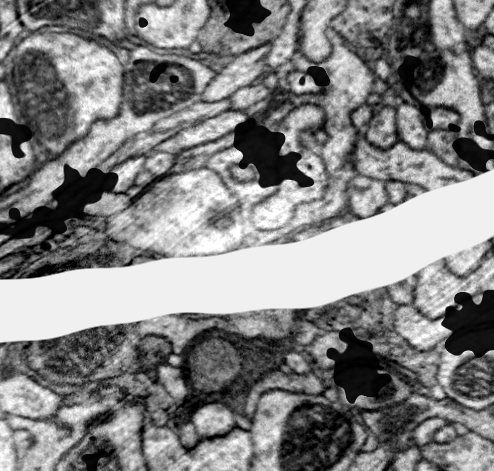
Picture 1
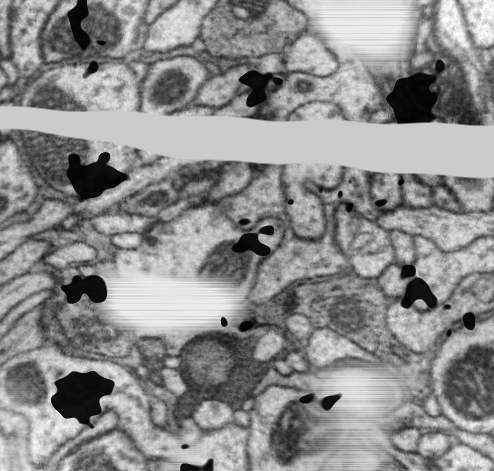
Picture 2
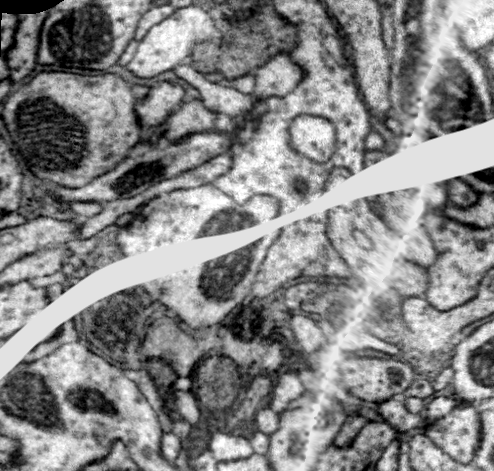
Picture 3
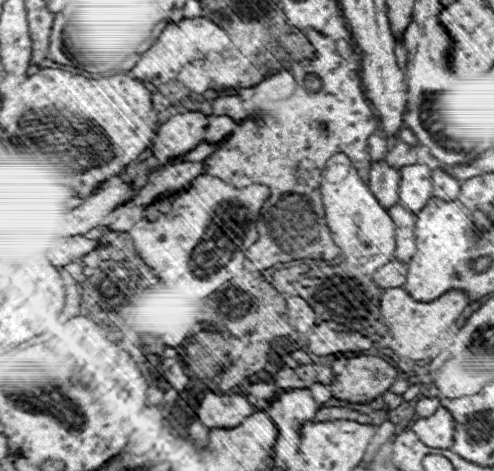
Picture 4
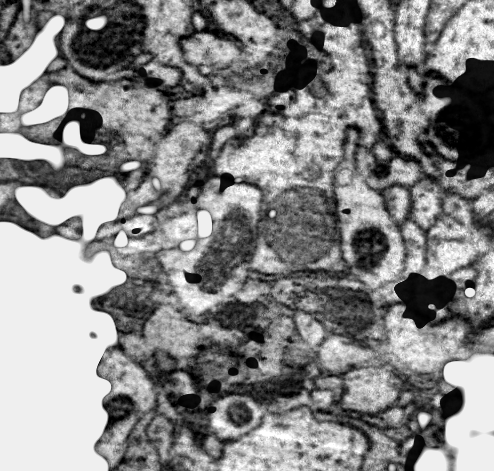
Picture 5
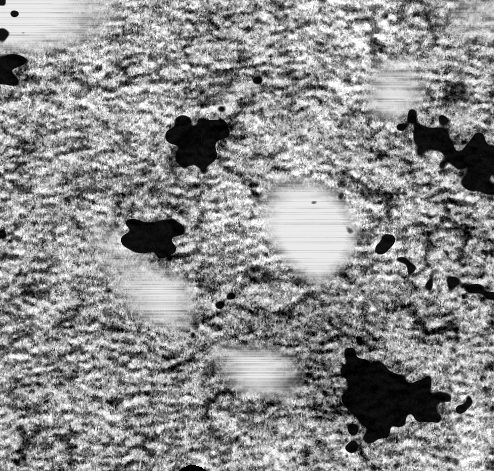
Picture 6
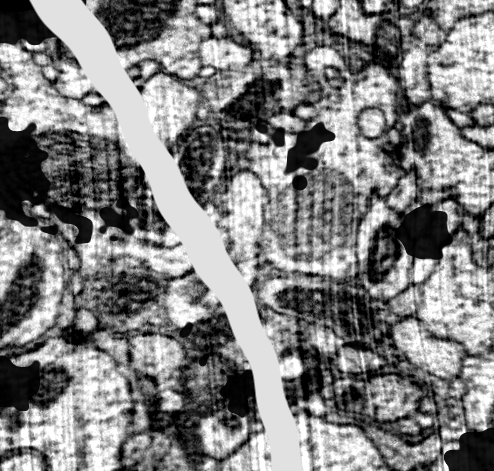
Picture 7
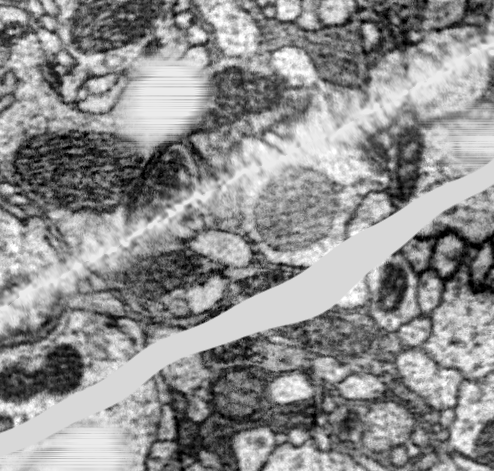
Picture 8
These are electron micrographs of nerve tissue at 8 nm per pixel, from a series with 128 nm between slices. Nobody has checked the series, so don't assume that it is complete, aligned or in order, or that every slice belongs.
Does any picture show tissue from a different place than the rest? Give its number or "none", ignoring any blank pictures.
none

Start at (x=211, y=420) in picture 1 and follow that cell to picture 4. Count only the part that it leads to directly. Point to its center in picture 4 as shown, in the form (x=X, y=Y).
(x=216, y=412)

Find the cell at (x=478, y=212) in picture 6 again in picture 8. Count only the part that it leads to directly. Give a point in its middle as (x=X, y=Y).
(x=480, y=266)

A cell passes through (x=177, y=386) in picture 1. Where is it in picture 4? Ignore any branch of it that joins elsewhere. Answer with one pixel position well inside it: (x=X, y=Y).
(x=175, y=373)

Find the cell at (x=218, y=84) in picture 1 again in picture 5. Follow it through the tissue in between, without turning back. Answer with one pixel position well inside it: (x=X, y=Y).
(x=183, y=149)

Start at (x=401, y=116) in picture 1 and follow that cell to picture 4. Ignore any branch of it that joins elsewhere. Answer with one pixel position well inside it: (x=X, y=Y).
(x=416, y=188)

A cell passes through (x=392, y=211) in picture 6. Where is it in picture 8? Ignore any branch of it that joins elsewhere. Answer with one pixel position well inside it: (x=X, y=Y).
(x=419, y=254)

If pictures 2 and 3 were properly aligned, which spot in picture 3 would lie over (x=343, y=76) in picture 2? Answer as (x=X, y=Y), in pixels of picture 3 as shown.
(x=329, y=86)

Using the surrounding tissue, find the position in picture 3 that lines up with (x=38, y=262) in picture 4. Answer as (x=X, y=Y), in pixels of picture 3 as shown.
(x=37, y=267)

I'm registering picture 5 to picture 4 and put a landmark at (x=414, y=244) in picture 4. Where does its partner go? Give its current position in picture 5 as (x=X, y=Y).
(x=421, y=250)

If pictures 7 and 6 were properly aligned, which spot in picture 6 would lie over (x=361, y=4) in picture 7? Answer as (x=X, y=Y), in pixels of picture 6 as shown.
(x=345, y=12)

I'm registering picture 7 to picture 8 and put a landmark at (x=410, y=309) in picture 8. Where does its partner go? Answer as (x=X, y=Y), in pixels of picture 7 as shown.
(x=400, y=291)

